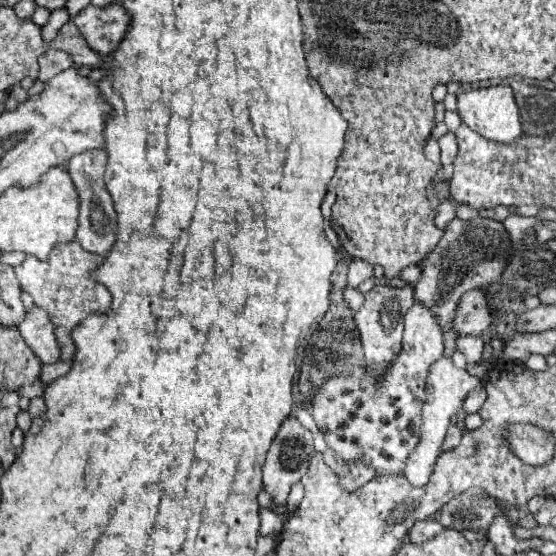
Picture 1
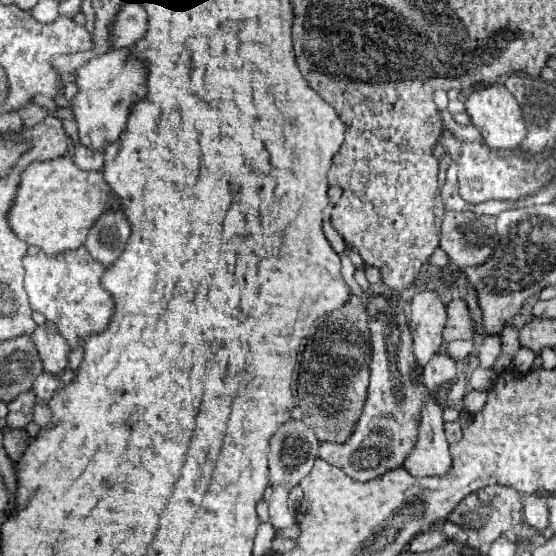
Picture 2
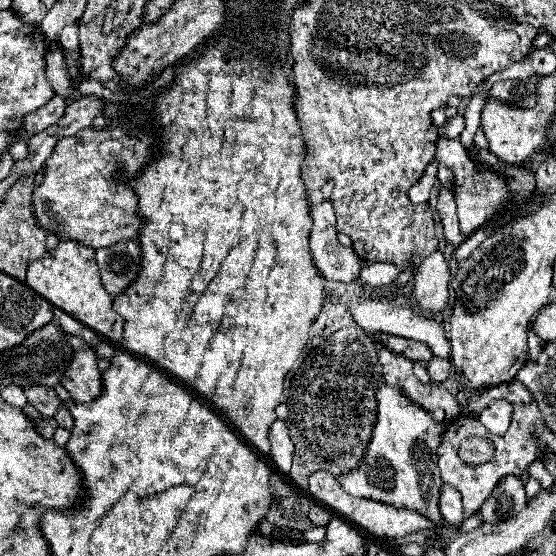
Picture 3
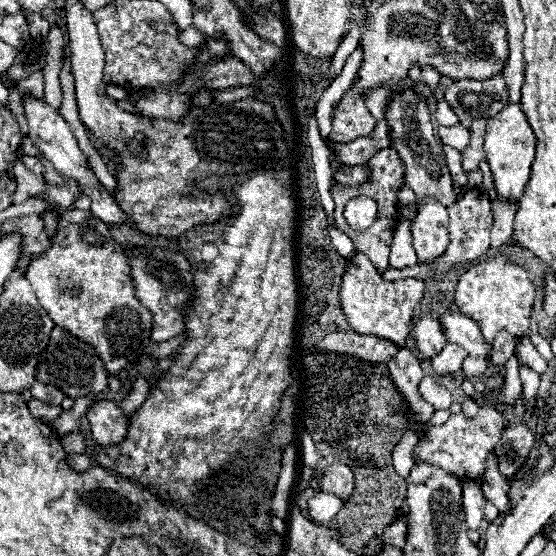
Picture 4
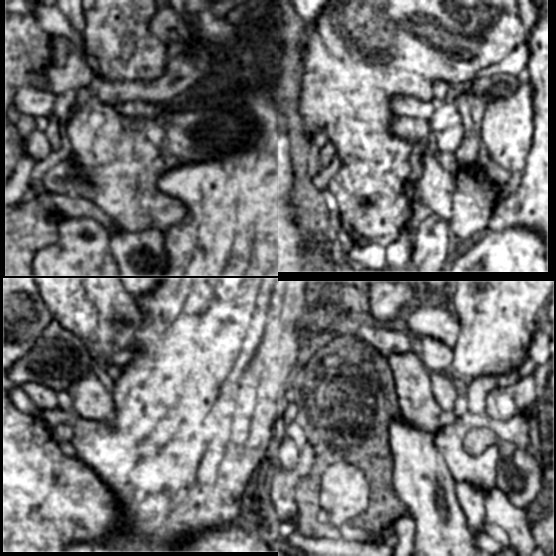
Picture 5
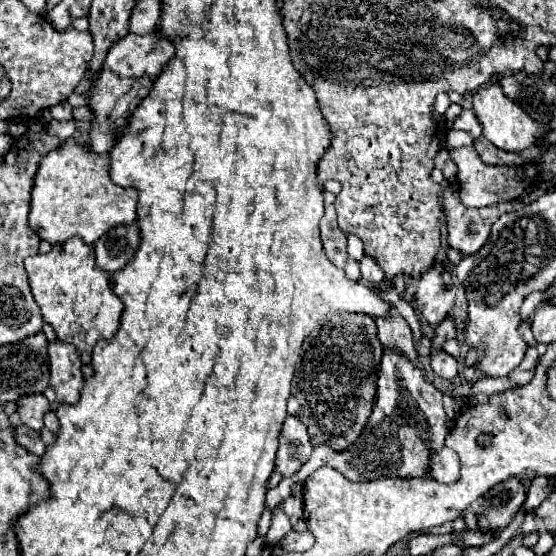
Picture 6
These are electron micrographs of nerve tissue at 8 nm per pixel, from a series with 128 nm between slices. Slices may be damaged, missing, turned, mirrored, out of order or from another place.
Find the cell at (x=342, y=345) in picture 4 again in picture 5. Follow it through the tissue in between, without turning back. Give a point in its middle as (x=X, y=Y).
(x=390, y=343)

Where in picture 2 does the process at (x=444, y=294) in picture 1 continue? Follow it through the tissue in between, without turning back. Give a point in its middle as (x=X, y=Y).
(x=470, y=239)

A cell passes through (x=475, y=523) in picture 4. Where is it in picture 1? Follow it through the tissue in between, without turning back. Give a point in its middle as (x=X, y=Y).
(x=446, y=388)

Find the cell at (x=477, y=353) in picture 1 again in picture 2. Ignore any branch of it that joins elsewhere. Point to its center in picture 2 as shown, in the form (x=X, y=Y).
(x=458, y=350)

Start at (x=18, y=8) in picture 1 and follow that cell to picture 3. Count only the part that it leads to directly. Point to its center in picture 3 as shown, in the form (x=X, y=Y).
(x=27, y=5)

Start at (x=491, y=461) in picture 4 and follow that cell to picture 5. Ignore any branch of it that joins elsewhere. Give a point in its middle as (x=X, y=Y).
(x=498, y=509)

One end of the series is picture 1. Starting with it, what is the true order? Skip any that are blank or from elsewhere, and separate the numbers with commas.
1, 2, 6, 3, 5, 4

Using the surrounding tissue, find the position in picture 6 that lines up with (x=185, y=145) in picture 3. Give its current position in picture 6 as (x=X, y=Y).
(x=190, y=138)

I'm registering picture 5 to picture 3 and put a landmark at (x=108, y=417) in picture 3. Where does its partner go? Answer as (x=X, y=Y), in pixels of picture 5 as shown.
(x=103, y=423)

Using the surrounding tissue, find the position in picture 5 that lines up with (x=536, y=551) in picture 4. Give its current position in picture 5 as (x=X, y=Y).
(x=539, y=554)

